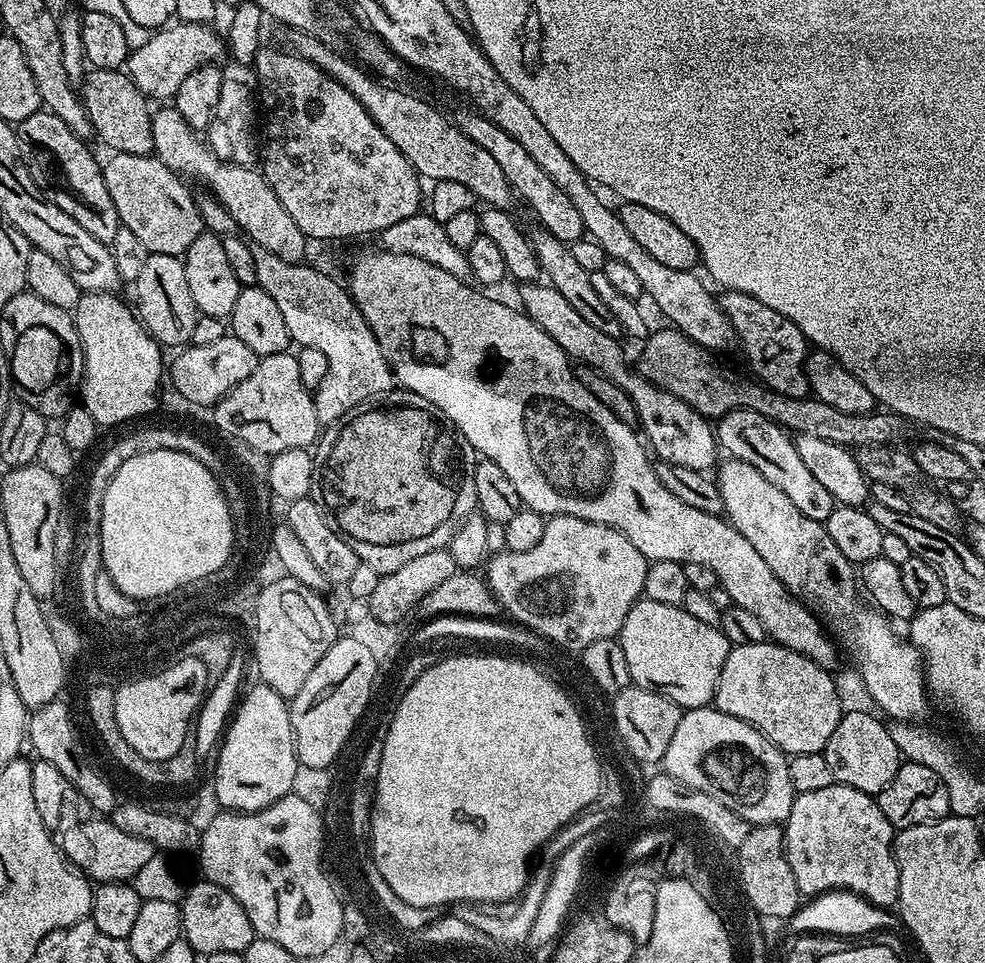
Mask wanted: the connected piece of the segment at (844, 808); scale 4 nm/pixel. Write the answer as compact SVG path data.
M838 783L826 786L826 790L810 790L810 794L795 793L792 798L792 809L788 819L783 821L782 831L784 833L784 853L788 856L790 870L794 870L794 882L798 882L801 897L813 898L819 896L820 893L831 892L832 889L844 889L847 892L855 892L877 907L887 910L899 901L900 871L894 851L894 829L892 823L886 818L886 814L882 814L882 810L877 806L876 797L867 796L862 790L854 790L850 786Z

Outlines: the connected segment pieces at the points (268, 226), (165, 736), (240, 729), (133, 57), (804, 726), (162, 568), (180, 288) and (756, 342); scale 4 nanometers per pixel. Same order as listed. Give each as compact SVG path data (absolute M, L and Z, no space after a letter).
M174 106L157 107L152 114L152 129L154 130L154 146L152 151L156 159L166 165L171 172L181 178L193 176L205 184L207 191L215 196L216 201L236 220L237 229L252 244L260 244L270 254L278 254L282 262L299 264L305 259L304 251L310 247L309 241L298 230L298 222L286 214L286 206L278 202L278 194L255 167L230 164L219 160L211 151L208 144L198 137L197 129L191 128L178 114Z
M188 660L188 664L180 664L180 668L165 670L164 676L155 676L150 682L126 687L124 692L118 693L118 722L126 742L146 760L169 760L174 754L178 754L178 750L182 750L186 734L193 727L209 688L210 684L204 680L204 668L200 668L200 664L192 664L192 660Z
M257 683L248 693L243 693L242 699L235 705L234 715L222 736L224 745L220 748L220 761L216 764L216 796L220 802L231 802L239 806L257 806L268 800L278 798L281 794L293 791L296 780L296 743L292 733L292 723L288 713L289 701L283 700L274 690L264 683Z
M177 21L168 25L165 25L161 29L157 29L154 33L151 33L148 40L142 44L141 47L133 49L129 53L128 62L126 65L126 71L131 77L136 86L147 96L149 99L160 99L160 102L164 98L168 100L173 99L176 95L178 87L182 82L190 76L198 67L203 64L217 63L221 54L225 53L226 44L225 41L212 30L211 25L200 23L188 23L184 21Z
M765 642L754 646L732 646L722 666L714 697L714 706L720 712L730 714L750 726L754 726L765 738L789 757L798 754L823 752L834 726L838 726L842 715L840 692L832 681L833 673L816 664L810 658L775 642Z
M154 450L153 452L143 452L122 462L122 466L107 481L105 500L102 504L101 550L103 571L106 573L107 579L122 594L135 600L139 596L157 596L168 592L168 588L177 588L180 584L184 584L184 580L196 580L196 576L204 576L204 572L212 572L212 568L216 568L217 564L228 556L228 540L232 540L232 532L228 532L228 512L224 512L224 500L220 500L221 492L217 476L209 468L202 466L202 462L190 458L190 454L185 452Z
M151 253L146 258L143 269L138 273L134 291L136 291L135 311L157 344L161 346L169 344L172 350L176 350L191 341L198 313L194 306L194 298L190 298L190 285L186 283L186 270L181 257Z
M725 291L723 295L719 297L720 308L736 331L738 348L740 344L749 366L752 367L751 375L764 387L772 388L778 394L805 399L809 391L808 379L804 373L804 357L808 355L810 345L802 330L798 330L798 326L794 326L790 318L778 314L778 310L770 310L766 302L758 302L758 298L750 294Z

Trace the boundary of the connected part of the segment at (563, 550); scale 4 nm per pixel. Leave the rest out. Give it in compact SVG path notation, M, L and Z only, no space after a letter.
M554 516L545 523L542 538L533 549L525 552L500 550L487 561L486 579L501 609L513 616L517 625L523 625L543 636L557 649L583 650L590 642L619 637L626 614L644 596L644 582L649 560L630 543L630 538L618 530L582 518Z

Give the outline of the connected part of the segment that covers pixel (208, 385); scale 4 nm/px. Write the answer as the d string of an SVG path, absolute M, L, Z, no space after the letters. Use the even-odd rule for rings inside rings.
M231 334L206 346L189 343L173 356L176 357L170 360L170 372L172 368L172 384L176 387L177 394L192 404L208 404L207 406L218 403L225 394L234 390L234 386L238 386L238 382L242 382L242 378L250 378L258 359L254 350L246 346L246 342L238 342L238 338Z

